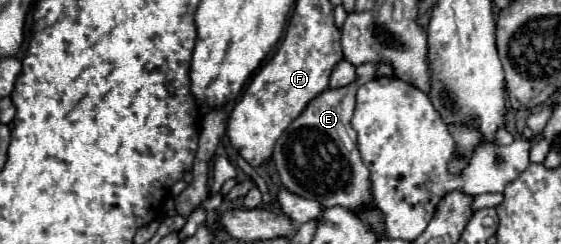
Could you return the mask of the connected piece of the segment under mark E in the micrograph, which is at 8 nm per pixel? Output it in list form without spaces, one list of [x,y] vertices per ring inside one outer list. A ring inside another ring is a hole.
[[[364,63],[356,69],[356,81],[342,89],[326,89],[298,115],[282,133],[274,147],[274,167],[282,185],[306,199],[316,199],[324,209],[342,205],[346,209],[360,209],[372,199],[370,173],[362,163],[356,145],[356,131],[350,125],[356,89],[376,77],[376,63]]]

